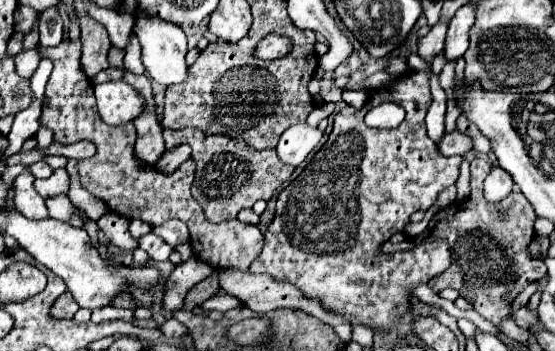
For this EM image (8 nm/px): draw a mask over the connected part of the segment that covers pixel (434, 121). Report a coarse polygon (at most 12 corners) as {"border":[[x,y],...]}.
{"border":[[430,75],[432,103],[427,133],[439,143],[445,131],[446,94],[439,76]]}

